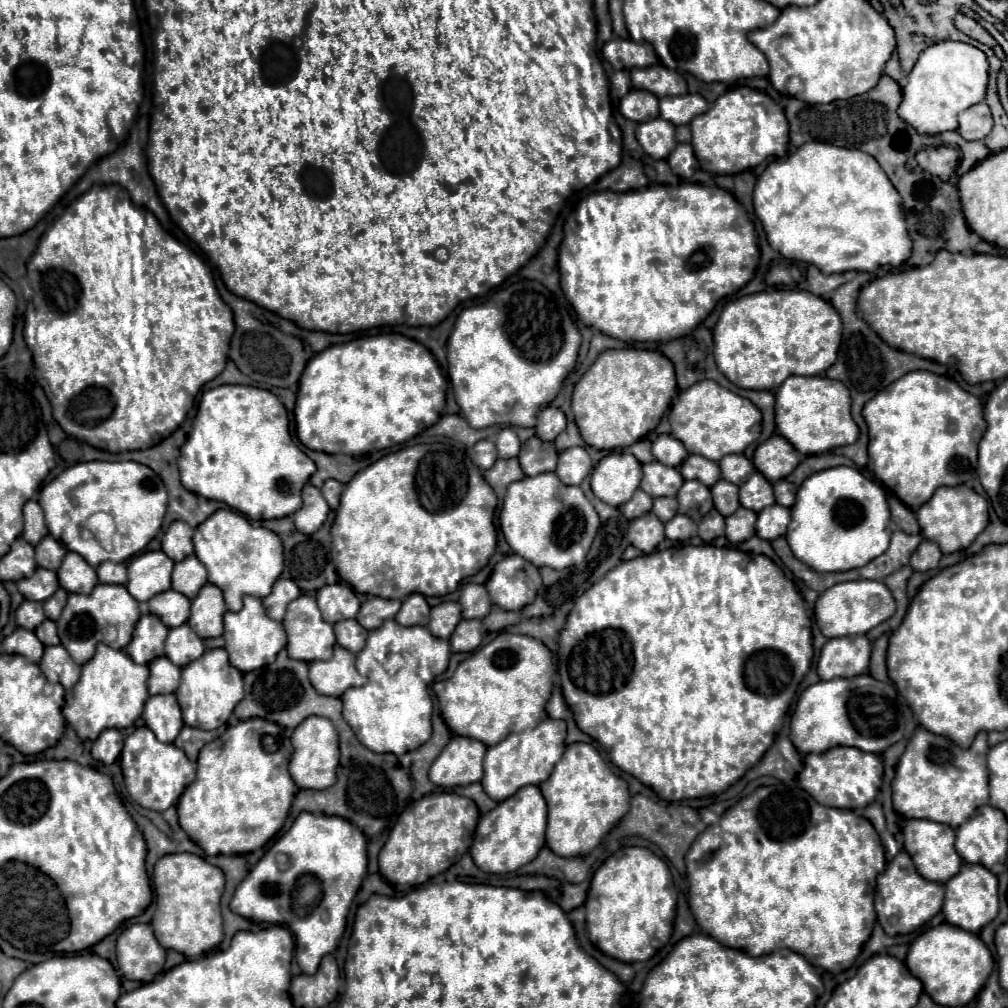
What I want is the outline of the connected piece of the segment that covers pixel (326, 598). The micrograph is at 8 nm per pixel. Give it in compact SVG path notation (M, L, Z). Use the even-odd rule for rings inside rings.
M334 584L324 586L316 594L318 608L322 612L322 618L328 624L336 624L346 618L354 618L360 610L360 600L356 598L354 590L348 584Z

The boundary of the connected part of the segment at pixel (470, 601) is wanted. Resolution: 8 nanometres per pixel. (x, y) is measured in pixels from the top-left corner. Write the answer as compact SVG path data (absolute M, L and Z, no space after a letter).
M472 582L462 586L458 602L462 606L462 618L478 618L478 620L482 620L492 606L486 588Z

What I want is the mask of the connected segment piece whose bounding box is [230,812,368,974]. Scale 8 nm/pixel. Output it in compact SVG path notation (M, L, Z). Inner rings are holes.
M302 812L294 820L292 828L280 840L274 842L274 846L264 854L264 858L240 882L240 886L236 888L236 892L232 896L230 910L252 922L254 920L268 922L268 924L278 924L278 926L288 928L296 938L296 962L298 962L302 974L314 974L318 970L322 956L330 954L338 946L338 940L346 928L346 916L348 916L350 904L362 886L366 868L368 868L366 838L354 824L350 824L348 820L344 820L340 816L314 816L310 812ZM280 852L284 852L292 858L292 866L286 870L280 870L276 866L274 856ZM270 882L288 882L288 886L278 896L264 896L262 886L270 884Z

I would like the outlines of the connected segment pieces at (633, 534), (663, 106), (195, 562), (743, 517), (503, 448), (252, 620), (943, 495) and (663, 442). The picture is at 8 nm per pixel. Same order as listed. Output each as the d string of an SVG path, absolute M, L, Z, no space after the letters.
M646 512L640 518L634 518L628 528L628 540L634 548L642 552L654 552L656 546L664 540L664 524L656 518L656 514Z
M684 94L660 100L660 116L668 118L674 126L688 124L696 114L704 114L708 110L708 102L700 94Z
M192 556L192 558L184 558L184 562L176 562L174 564L174 572L172 572L172 590L184 594L186 598L196 598L196 594L200 592L200 586L204 586L206 580L206 568L202 566L202 562Z
M740 506L736 514L726 518L726 538L732 544L746 542L748 538L754 536L754 526L756 526L756 512Z
M502 428L496 438L496 448L500 458L514 458L520 452L520 440L512 428Z
M246 596L244 608L240 612L226 612L224 614L224 640L228 656L232 658L232 666L240 672L252 672L260 666L268 666L276 660L276 654L286 646L286 632L280 622L266 616L260 598Z
M954 486L954 488L940 488L936 494L916 510L916 518L922 530L922 536L930 542L936 542L942 554L952 554L958 550L966 550L976 536L988 524L988 502L972 488Z
M660 434L652 442L652 454L658 462L664 462L666 466L680 466L684 458L688 458L688 450L680 440L676 440L670 434Z

